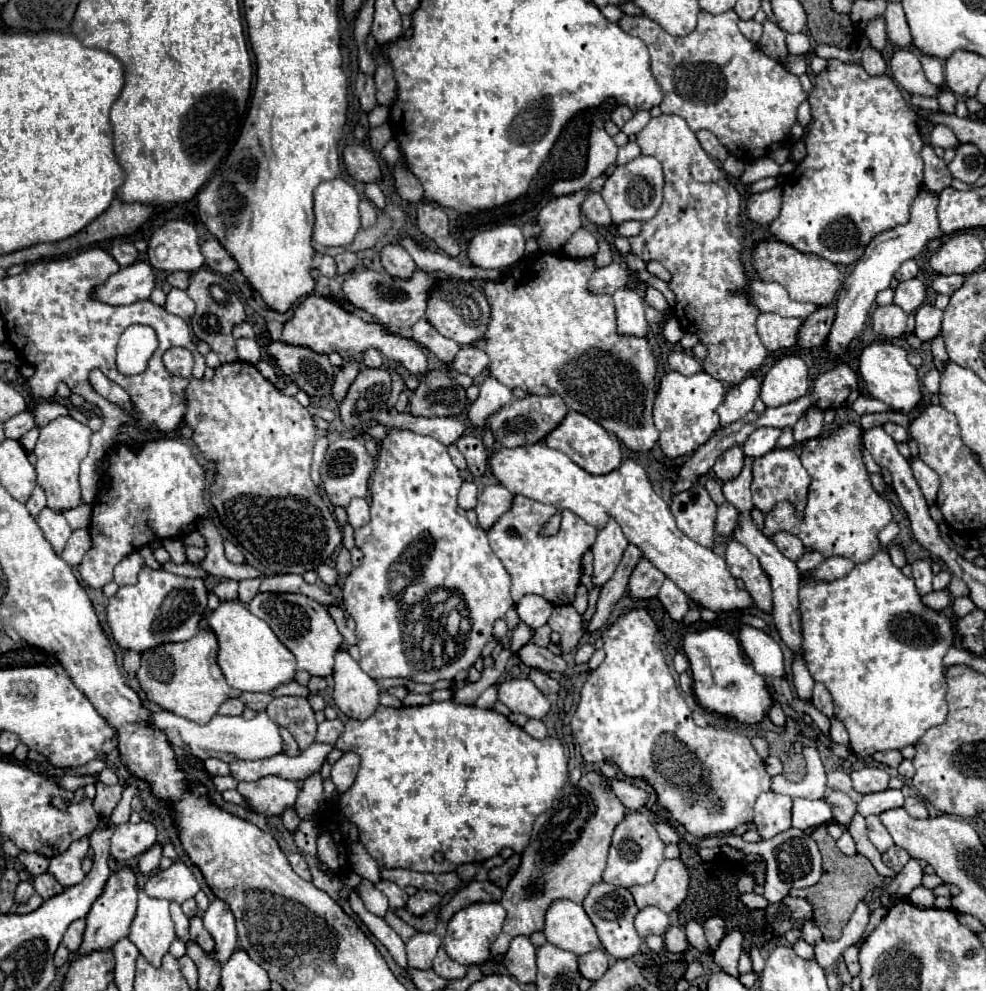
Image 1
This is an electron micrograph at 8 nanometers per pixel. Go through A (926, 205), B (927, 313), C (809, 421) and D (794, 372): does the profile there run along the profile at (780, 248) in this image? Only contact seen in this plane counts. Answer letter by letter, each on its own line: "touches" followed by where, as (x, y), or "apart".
A: touches (839, 290)
B: apart
C: apart
D: apart

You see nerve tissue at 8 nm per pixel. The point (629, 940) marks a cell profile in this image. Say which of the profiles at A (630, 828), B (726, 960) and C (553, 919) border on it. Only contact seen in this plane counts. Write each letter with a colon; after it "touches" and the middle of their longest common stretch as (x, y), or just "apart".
A: touches (615, 884)
B: apart
C: touches (592, 924)

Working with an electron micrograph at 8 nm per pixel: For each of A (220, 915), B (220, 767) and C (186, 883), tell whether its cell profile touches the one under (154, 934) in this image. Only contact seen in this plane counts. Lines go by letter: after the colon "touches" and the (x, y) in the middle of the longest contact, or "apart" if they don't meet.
A: apart
B: apart
C: touches (154, 897)

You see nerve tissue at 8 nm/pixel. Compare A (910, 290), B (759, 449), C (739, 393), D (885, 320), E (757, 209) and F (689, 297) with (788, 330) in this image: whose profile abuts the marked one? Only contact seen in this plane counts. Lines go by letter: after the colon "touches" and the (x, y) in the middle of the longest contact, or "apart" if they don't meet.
A: apart
B: apart
C: apart
D: apart
E: apart
F: touches (758, 335)

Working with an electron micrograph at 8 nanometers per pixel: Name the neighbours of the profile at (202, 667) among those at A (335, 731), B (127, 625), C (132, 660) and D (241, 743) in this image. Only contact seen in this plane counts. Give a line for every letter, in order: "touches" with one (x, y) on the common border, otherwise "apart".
A: apart
B: touches (172, 641)
C: touches (139, 664)
D: touches (190, 719)

